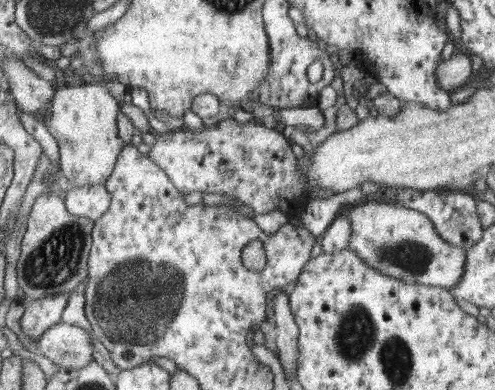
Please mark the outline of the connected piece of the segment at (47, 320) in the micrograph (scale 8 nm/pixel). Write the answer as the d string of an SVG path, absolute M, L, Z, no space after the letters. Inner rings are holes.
M57 294L27 302L20 320L21 331L39 341L45 331L62 321L68 300L69 295Z

